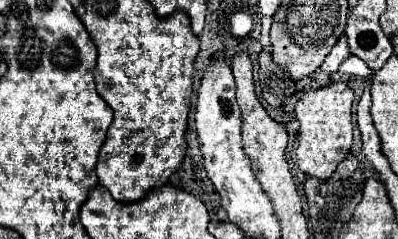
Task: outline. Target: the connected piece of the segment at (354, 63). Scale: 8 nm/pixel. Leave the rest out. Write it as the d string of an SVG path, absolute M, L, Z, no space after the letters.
M349 58L347 62L341 64L339 68L343 74L353 74L353 76L359 76L359 78L367 78L371 74L371 68L361 60L361 58Z

